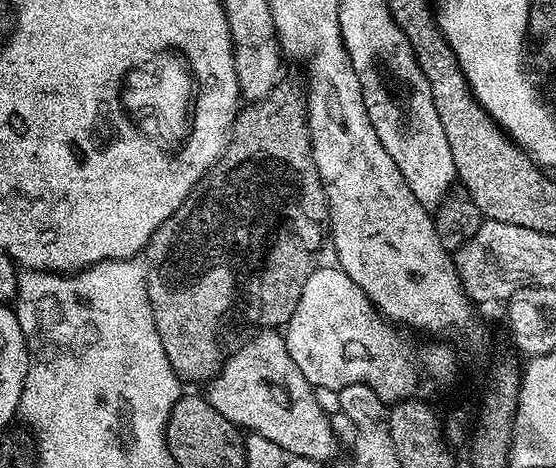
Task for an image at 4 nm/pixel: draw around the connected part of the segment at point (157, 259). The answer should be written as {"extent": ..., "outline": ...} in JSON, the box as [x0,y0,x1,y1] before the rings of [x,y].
{"extent":[144,96,328,383],"outline":[[[278,96],[262,97],[259,101],[243,104],[239,108],[234,127],[230,130],[230,140],[226,143],[226,150],[218,156],[218,162],[205,173],[200,183],[196,183],[196,187],[184,199],[184,203],[180,203],[178,210],[154,232],[144,250],[146,286],[148,299],[152,303],[152,319],[156,319],[156,331],[160,331],[160,343],[164,343],[164,355],[168,355],[172,371],[186,383],[209,382],[210,378],[215,377],[222,369],[222,364],[243,344],[247,335],[255,331],[274,331],[289,323],[292,311],[296,311],[296,303],[300,303],[300,291],[304,291],[304,283],[308,283],[308,275],[312,275],[316,267],[317,261],[314,260],[322,249],[322,241],[324,245],[324,234],[328,229],[326,192],[316,171],[316,163],[312,159],[310,132],[306,126],[306,102],[301,96]]]}

